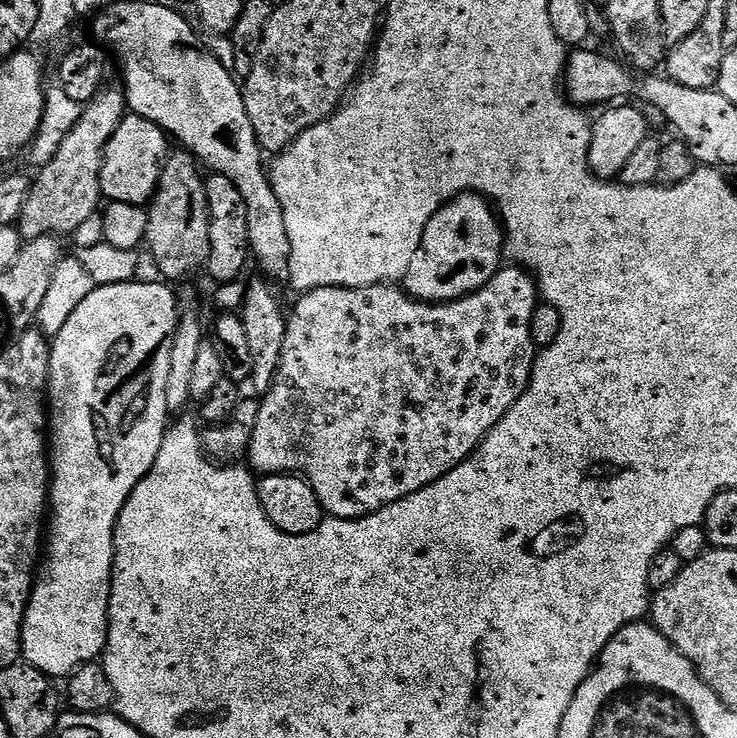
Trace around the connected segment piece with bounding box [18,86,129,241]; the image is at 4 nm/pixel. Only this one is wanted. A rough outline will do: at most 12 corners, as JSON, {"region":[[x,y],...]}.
{"region":[[105,87],[35,173],[25,241],[71,237],[101,207],[106,142],[129,111]]}

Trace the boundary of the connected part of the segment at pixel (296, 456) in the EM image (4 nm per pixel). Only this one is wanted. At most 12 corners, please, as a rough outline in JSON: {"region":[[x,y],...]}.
{"region":[[538,285],[290,308],[246,460],[357,520],[522,398]]}

